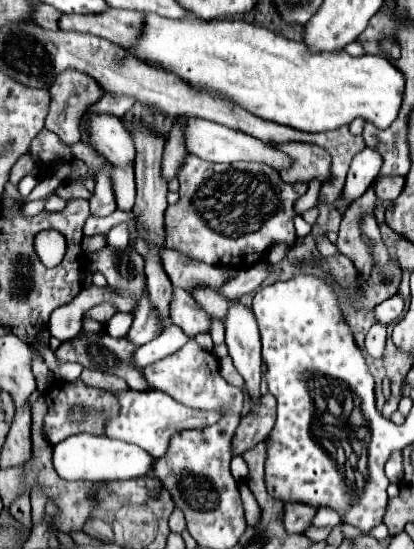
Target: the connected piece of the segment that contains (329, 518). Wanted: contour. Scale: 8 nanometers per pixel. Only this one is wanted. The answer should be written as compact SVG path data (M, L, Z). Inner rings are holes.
M321 506L317 510L317 516L313 518L313 526L337 526L341 522L339 514L335 510L329 510L327 506Z

